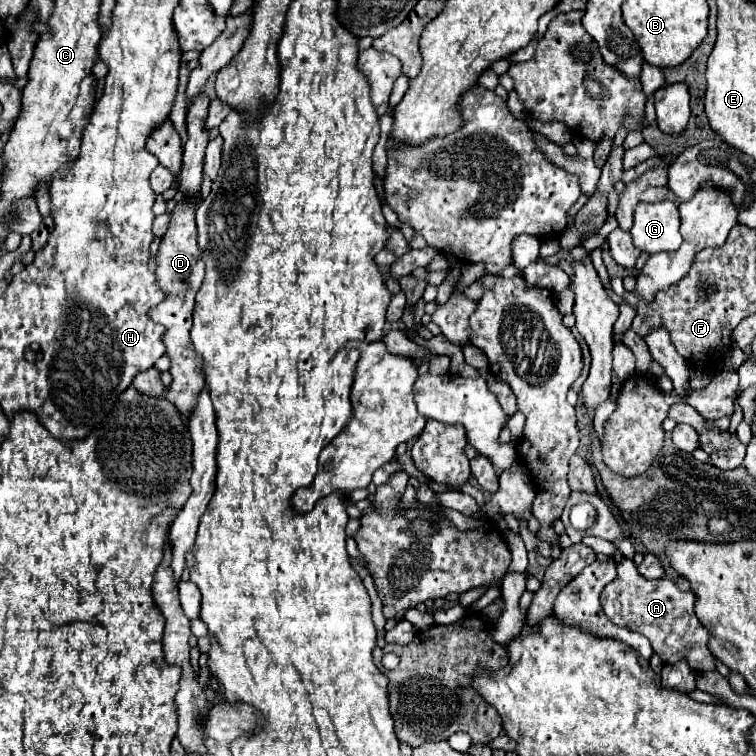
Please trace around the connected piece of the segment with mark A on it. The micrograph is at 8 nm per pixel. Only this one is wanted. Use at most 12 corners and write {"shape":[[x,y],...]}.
{"shape":[[618,563],[600,602],[662,663],[716,669],[696,595]]}

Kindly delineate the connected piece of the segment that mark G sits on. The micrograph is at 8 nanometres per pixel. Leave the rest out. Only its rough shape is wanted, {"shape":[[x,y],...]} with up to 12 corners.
{"shape":[[640,203],[630,233],[640,251],[682,243],[676,203]]}

